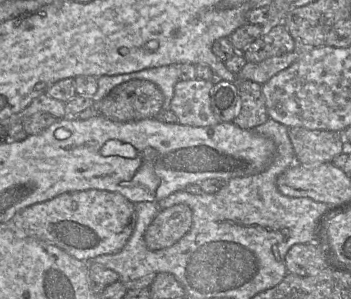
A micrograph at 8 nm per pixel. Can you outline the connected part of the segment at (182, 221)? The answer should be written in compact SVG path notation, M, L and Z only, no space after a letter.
M176 204L160 210L144 235L150 250L160 250L178 242L192 226L192 211L186 204Z

